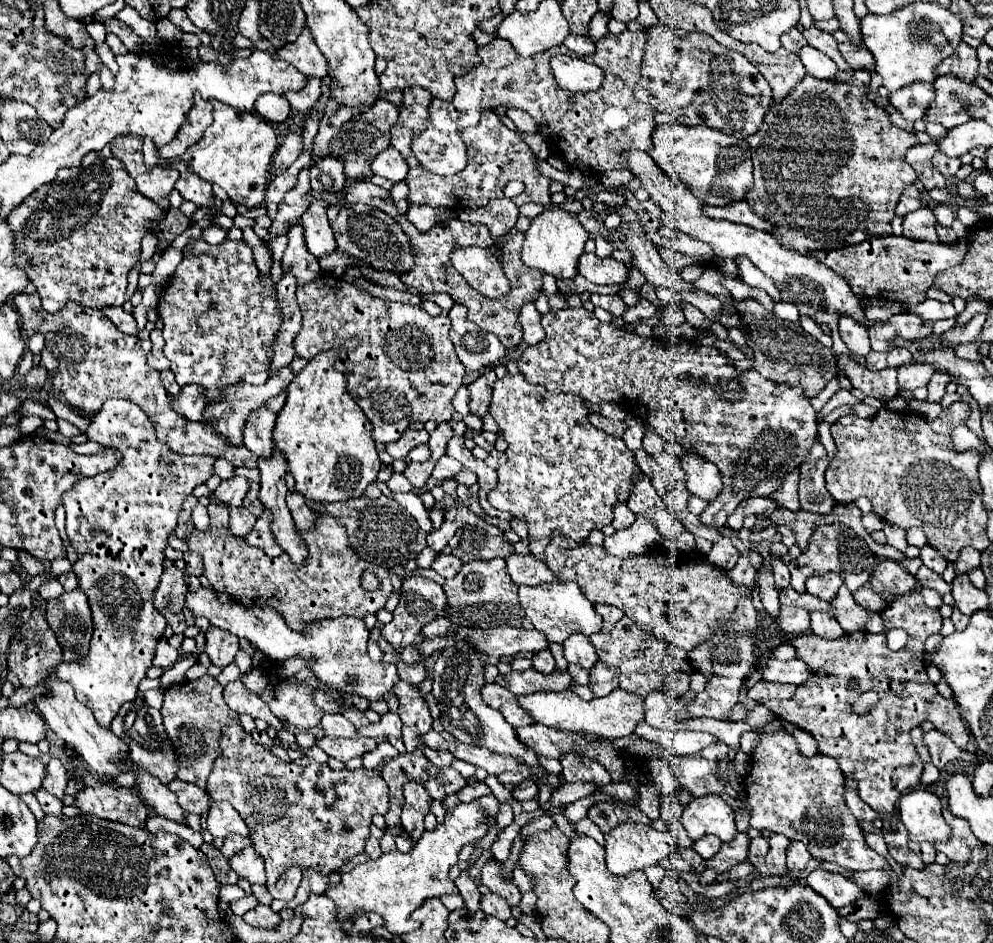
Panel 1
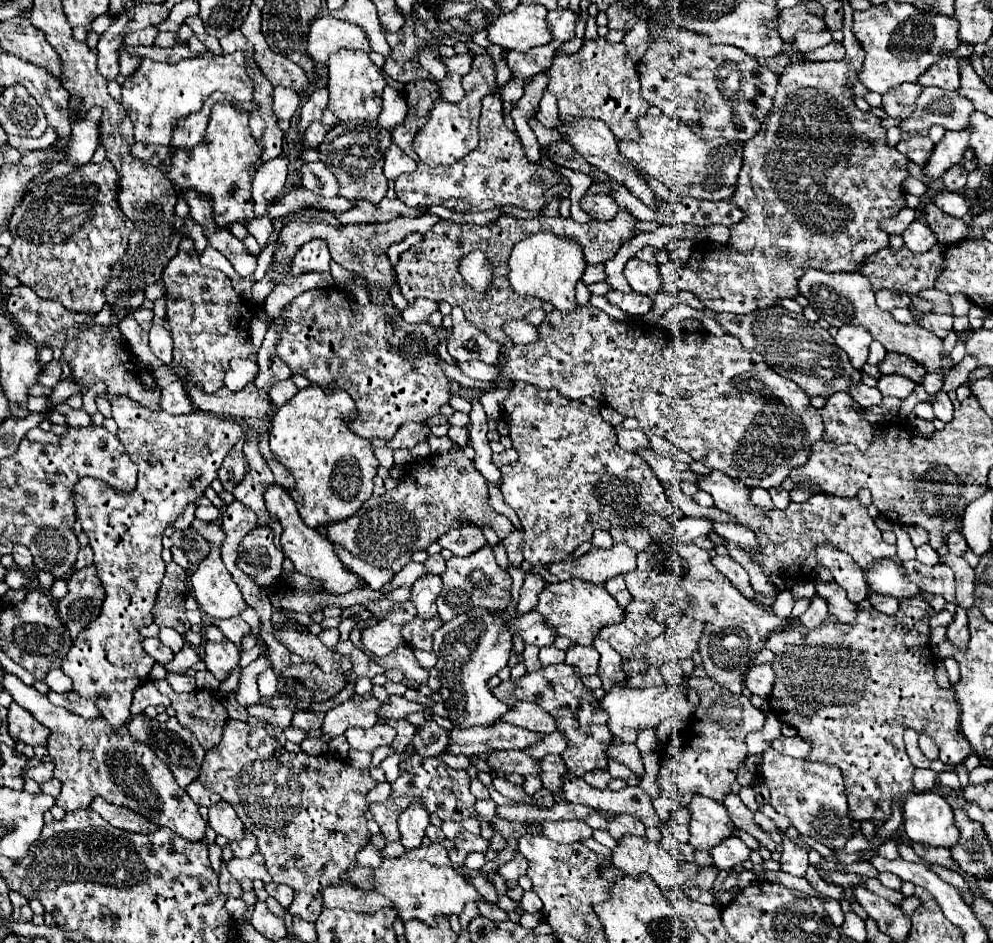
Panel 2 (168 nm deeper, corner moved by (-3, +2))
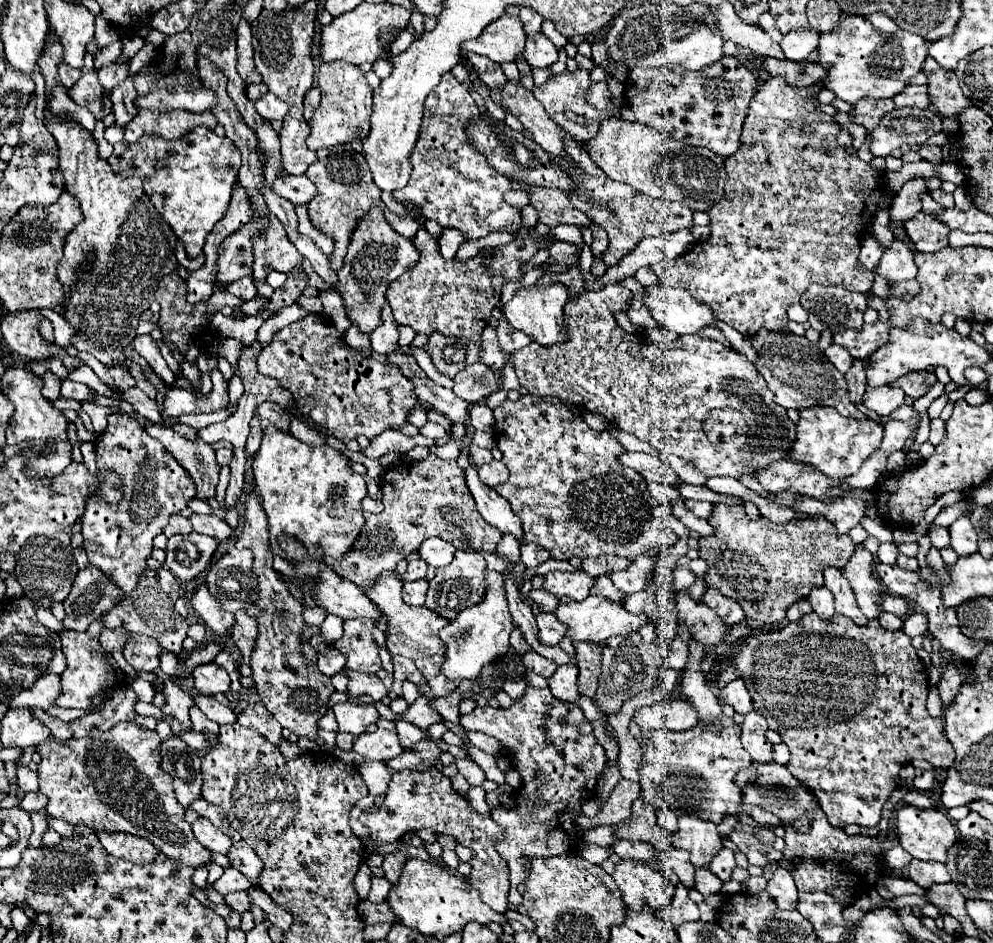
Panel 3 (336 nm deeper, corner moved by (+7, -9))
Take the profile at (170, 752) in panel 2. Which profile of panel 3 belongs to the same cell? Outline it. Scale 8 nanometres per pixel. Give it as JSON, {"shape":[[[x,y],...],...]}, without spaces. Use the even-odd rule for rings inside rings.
{"shape":[[[177,736],[163,740],[161,746],[163,770],[173,774],[173,786],[177,800],[183,808],[189,808],[201,798],[201,760],[191,752],[191,748]]]}

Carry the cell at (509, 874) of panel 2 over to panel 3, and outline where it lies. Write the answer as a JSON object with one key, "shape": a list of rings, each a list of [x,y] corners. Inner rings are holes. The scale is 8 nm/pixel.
{"shape":[[[529,686],[525,690],[525,694],[513,702],[513,706],[509,710],[501,710],[501,708],[475,708],[471,714],[461,716],[459,722],[465,730],[479,730],[485,732],[493,738],[497,738],[501,742],[501,746],[511,754],[511,764],[513,768],[521,774],[521,790],[515,794],[515,808],[507,810],[507,808],[499,808],[499,810],[491,810],[491,818],[505,828],[505,842],[497,842],[497,852],[507,860],[509,866],[509,880],[511,886],[519,886],[525,878],[527,878],[527,868],[529,862],[533,858],[549,858],[549,856],[569,856],[569,854],[577,854],[575,850],[579,848],[581,842],[591,842],[597,846],[613,846],[619,840],[639,840],[639,842],[649,842],[653,844],[657,850],[669,850],[671,848],[671,838],[669,834],[665,834],[659,824],[657,824],[657,816],[655,810],[643,802],[641,798],[633,802],[631,806],[631,816],[629,820],[625,820],[623,824],[615,824],[615,826],[595,826],[591,830],[583,830],[581,826],[577,826],[577,816],[581,814],[581,806],[595,796],[595,784],[597,778],[601,776],[603,768],[605,768],[605,750],[603,746],[597,744],[595,736],[593,736],[593,726],[591,722],[585,718],[583,710],[575,704],[567,704],[567,702],[559,702],[557,698],[553,698],[551,690],[539,690]]]}

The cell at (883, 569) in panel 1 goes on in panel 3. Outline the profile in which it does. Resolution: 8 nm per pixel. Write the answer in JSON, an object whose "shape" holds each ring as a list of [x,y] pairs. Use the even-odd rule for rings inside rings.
{"shape":[[[887,594],[881,598],[881,608],[885,612],[891,612],[899,618],[903,618],[907,614],[907,600],[901,598],[901,596],[893,596],[893,594]]]}

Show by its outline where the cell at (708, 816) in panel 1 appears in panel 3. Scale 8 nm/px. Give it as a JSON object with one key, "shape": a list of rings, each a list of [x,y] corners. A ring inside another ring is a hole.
{"shape":[[[691,814],[679,816],[679,830],[671,834],[673,846],[691,854],[693,866],[709,866],[713,856],[723,848],[723,840],[713,822],[699,820]]]}

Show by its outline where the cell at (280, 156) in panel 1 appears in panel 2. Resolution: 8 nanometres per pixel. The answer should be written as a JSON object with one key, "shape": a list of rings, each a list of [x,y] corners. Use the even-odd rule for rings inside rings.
{"shape":[[[279,155],[257,169],[253,181],[255,217],[265,217],[267,205],[283,195],[283,187],[287,181],[287,167],[289,167],[289,159],[285,155]]]}

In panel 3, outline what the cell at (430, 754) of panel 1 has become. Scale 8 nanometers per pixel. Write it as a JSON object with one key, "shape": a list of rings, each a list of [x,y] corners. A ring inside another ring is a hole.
{"shape":[[[401,718],[395,720],[395,728],[397,728],[397,736],[399,736],[403,748],[411,748],[411,746],[415,746],[417,742],[421,742],[421,740],[427,738],[417,726],[413,726],[413,724],[409,724],[409,722],[401,720]]]}

